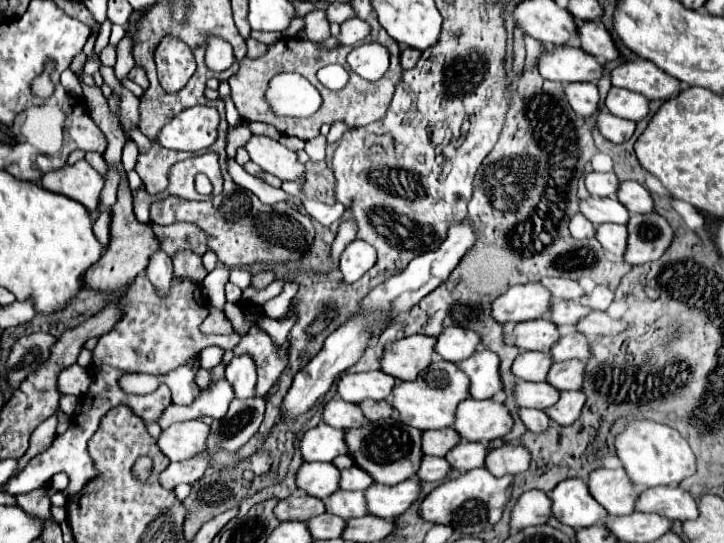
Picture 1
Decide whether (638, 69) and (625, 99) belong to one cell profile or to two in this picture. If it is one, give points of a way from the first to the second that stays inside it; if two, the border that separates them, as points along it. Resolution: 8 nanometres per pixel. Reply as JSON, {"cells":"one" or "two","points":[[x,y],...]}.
{"cells":"two","points":[[613,86],[619,88],[626,88],[627,90],[632,90],[633,92],[643,94],[643,96],[645,96],[645,98],[648,98],[650,101]]}

